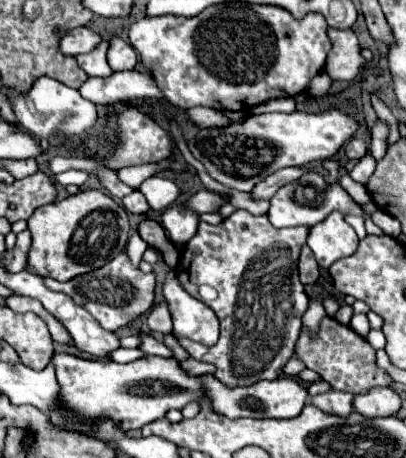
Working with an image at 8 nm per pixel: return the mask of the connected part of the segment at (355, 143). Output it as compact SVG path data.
M352 138L352 140L348 140L346 142L346 146L344 146L344 152L346 152L346 156L348 158L362 158L364 154L366 154L366 150L368 150L368 146L366 146L366 142L362 140L362 138Z

